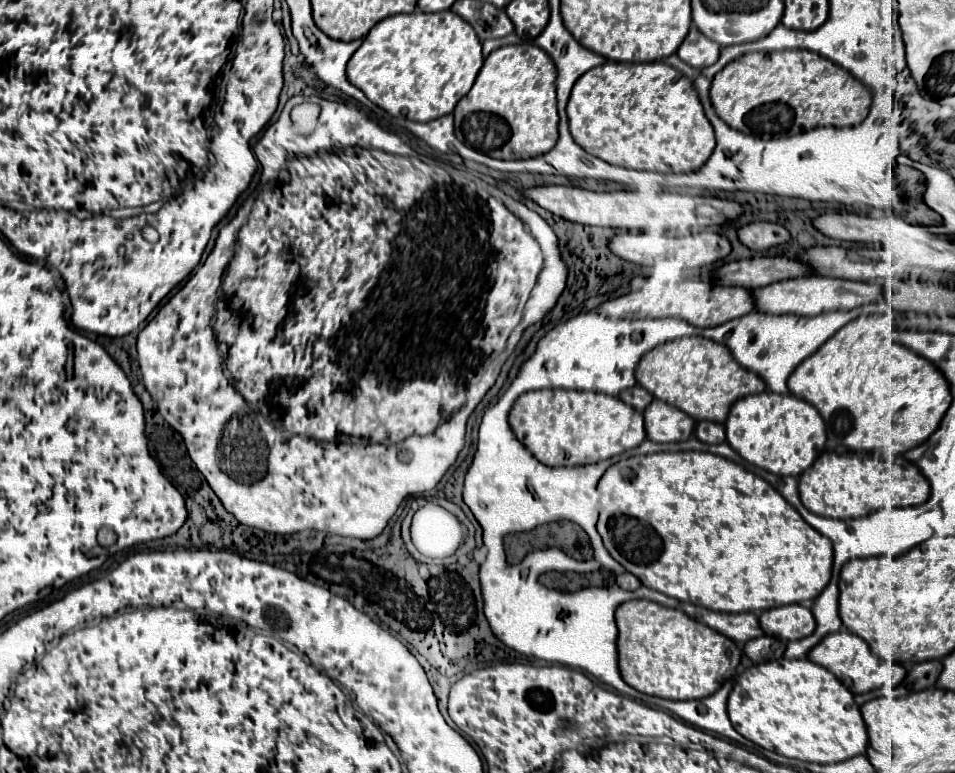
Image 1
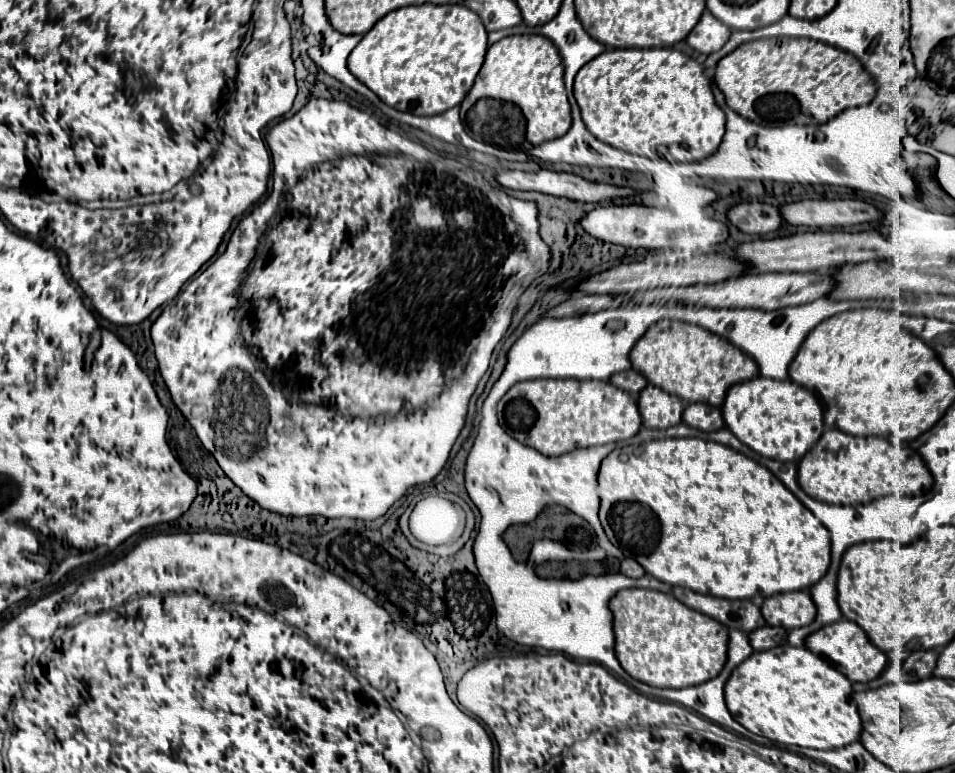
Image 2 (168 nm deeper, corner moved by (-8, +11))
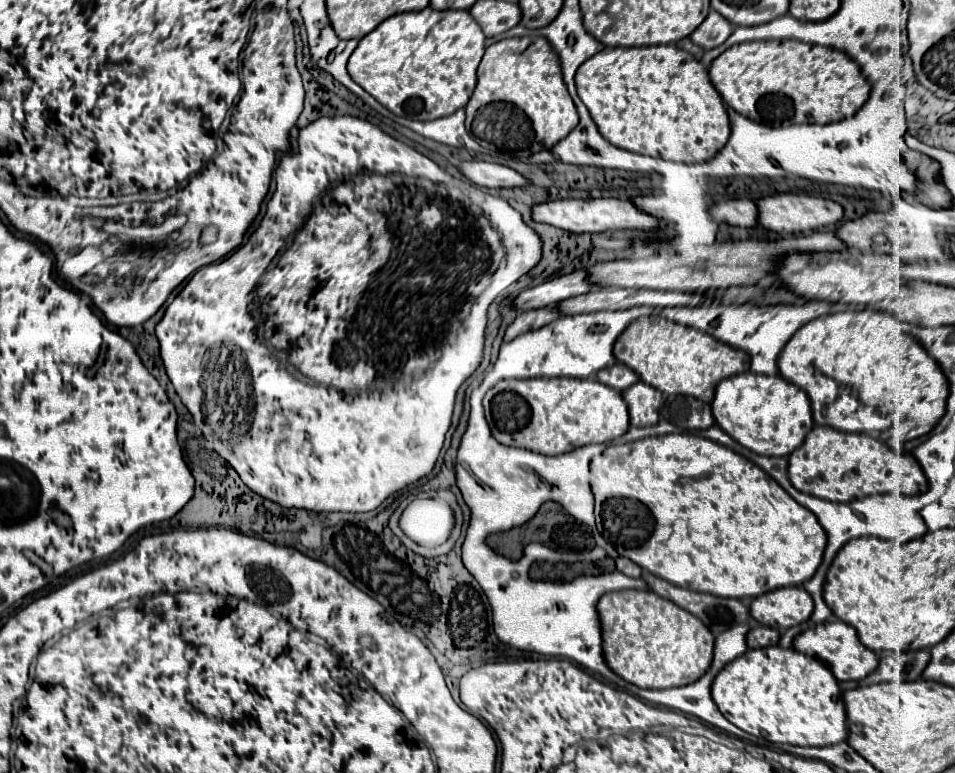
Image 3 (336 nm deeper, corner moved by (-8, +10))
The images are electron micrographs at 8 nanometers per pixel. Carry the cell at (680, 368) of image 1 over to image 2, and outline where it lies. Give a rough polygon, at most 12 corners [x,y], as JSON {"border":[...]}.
{"border":[[655,323],[631,365],[655,387],[721,407],[757,363],[727,339]]}

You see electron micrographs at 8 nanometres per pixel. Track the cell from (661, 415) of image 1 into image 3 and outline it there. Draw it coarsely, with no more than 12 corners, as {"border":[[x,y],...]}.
{"border":[[637,382],[623,392],[633,426],[659,422],[663,394]]}

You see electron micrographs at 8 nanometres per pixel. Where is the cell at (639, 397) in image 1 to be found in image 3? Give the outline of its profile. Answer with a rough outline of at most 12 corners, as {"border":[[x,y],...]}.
{"border":[[613,364],[595,374],[601,384],[627,390],[639,378],[625,364]]}

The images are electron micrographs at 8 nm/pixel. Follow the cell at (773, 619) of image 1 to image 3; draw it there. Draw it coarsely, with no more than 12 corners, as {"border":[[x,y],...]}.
{"border":[[801,586],[753,598],[763,626],[787,630],[809,620],[813,600]]}

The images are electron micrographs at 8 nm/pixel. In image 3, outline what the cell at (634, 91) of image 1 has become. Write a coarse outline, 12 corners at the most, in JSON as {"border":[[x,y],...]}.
{"border":[[603,48],[575,84],[603,138],[689,164],[729,140],[707,68]]}

